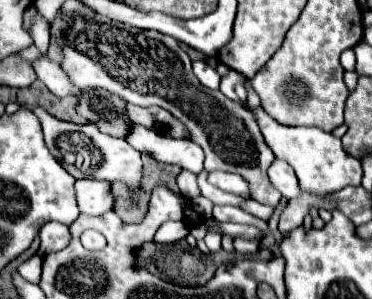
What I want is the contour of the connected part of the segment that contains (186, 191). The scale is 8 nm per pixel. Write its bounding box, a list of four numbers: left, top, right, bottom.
[176,170,200,200]

